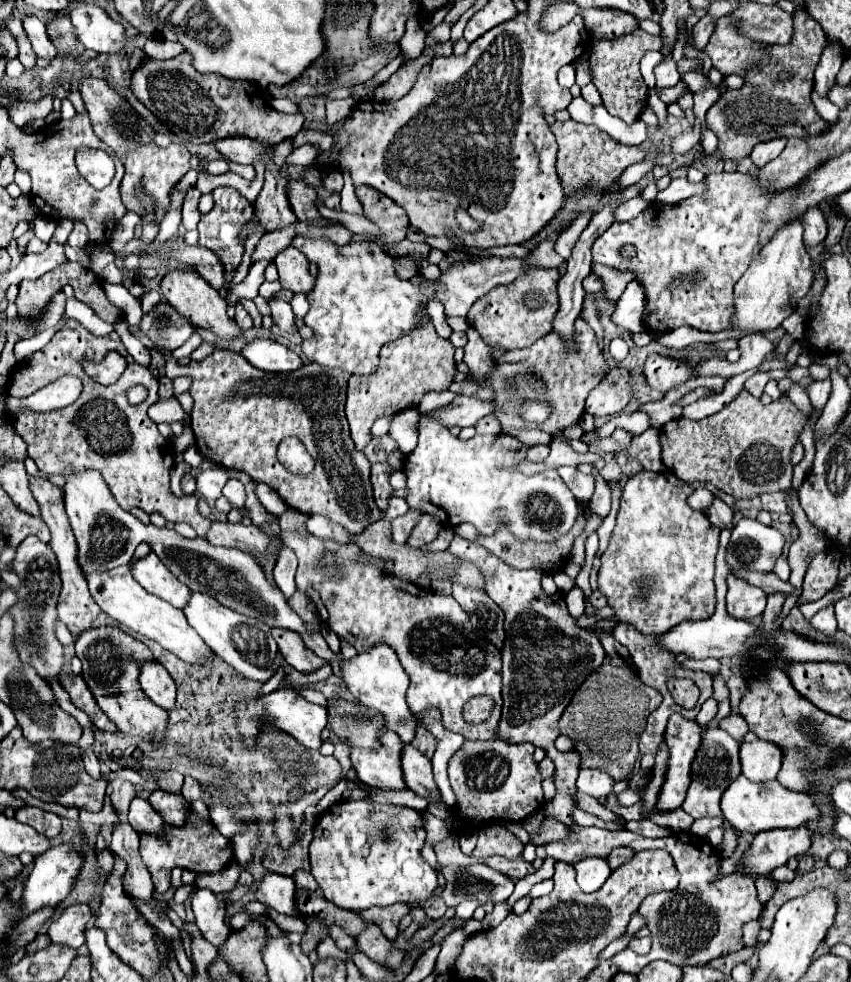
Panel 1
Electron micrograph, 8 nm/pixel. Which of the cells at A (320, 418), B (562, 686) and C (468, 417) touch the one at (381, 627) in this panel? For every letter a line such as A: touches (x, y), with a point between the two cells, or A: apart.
A: touches (299, 511)
B: touches (500, 694)
C: apart

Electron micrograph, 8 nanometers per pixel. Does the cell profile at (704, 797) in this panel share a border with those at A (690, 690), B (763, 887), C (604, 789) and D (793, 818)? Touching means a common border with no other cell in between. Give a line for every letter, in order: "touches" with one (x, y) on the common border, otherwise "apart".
A: apart
B: apart
C: apart
D: touches (722, 794)

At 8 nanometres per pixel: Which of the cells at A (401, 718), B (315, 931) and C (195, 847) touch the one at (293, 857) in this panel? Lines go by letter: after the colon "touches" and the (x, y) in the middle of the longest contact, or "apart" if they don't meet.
A: apart
B: touches (300, 868)
C: apart

